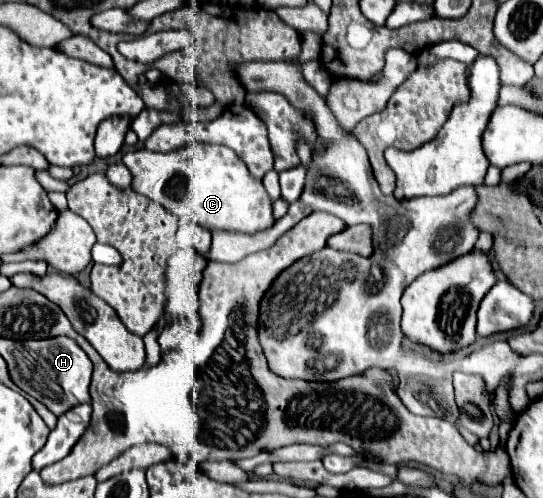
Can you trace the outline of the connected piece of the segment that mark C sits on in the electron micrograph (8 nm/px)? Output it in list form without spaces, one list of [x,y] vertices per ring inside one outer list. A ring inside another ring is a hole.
[[[192,143],[172,153],[154,153],[148,149],[132,151],[124,155],[126,167],[132,171],[132,189],[156,203],[164,209],[170,209],[176,217],[188,217],[194,223],[200,223],[206,229],[222,229],[222,231],[236,231],[236,233],[256,233],[274,225],[272,217],[272,203],[268,201],[268,193],[262,187],[262,181],[250,177],[246,165],[238,159],[238,155],[220,145],[208,143]]]

